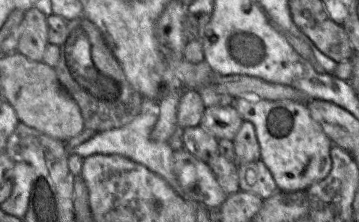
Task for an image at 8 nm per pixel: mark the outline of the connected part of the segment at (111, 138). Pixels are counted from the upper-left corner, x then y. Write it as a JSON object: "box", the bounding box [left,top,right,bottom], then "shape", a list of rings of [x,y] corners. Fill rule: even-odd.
{"box":[69,109,190,202],"shape":[[[146,109],[133,121],[121,128],[97,132],[88,141],[74,147],[72,150],[69,150],[69,154],[75,153],[83,159],[95,154],[121,155],[127,157],[139,164],[142,164],[155,174],[162,177],[180,197],[190,202],[188,196],[180,186],[173,168],[174,151],[184,147],[182,132],[178,129],[171,136],[168,142],[154,141],[151,139],[151,132],[156,125],[157,120],[157,109]]]}

